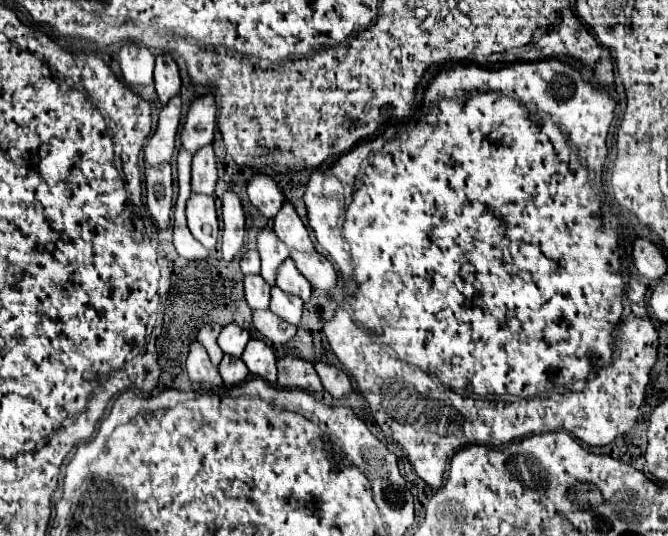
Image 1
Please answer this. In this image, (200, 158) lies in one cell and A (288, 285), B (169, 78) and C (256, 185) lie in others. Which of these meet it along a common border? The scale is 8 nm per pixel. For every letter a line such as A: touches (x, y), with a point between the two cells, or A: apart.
A: apart
B: apart
C: apart

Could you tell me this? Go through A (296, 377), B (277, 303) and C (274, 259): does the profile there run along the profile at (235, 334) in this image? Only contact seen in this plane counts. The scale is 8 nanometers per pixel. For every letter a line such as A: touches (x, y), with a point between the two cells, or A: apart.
A: apart
B: apart
C: apart

